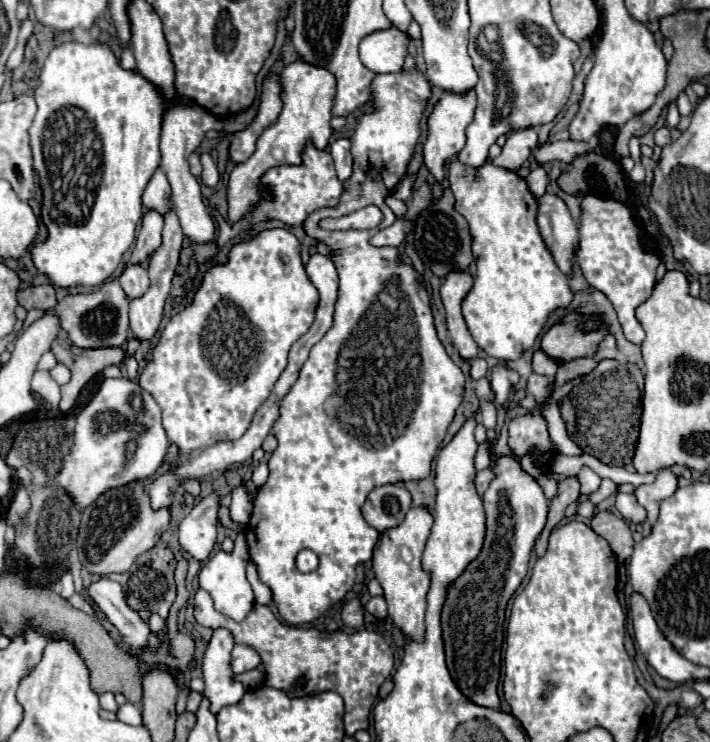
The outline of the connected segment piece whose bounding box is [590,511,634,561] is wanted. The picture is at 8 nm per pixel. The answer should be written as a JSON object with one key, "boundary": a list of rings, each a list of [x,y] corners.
{"boundary":[[[600,511],[592,517],[590,527],[594,533],[598,533],[600,537],[604,537],[608,541],[610,549],[616,553],[616,557],[620,561],[626,561],[632,555],[632,549],[634,549],[632,531],[620,515]]]}

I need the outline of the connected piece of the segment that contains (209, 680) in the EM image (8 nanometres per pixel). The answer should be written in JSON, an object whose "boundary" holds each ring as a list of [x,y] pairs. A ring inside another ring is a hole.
{"boundary":[[[216,629],[202,661],[204,673],[204,691],[202,695],[210,701],[210,709],[216,715],[222,707],[236,705],[246,689],[242,683],[232,679],[230,669],[230,651],[234,647],[234,637],[226,629]]]}

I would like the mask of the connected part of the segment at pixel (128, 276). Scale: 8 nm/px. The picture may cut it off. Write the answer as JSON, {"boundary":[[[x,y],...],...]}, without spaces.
{"boundary":[[[134,265],[134,267],[128,267],[122,275],[120,275],[120,283],[122,283],[122,289],[126,291],[126,295],[130,299],[136,299],[136,297],[142,297],[148,289],[150,289],[150,277],[148,277],[148,271],[146,267],[142,265]]]}

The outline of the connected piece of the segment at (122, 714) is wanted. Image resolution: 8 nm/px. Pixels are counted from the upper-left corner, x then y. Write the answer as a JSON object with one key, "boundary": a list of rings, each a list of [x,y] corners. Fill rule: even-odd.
{"boundary":[[[132,703],[122,705],[116,715],[118,715],[118,719],[120,719],[122,723],[128,723],[128,725],[142,725],[142,713],[140,713],[140,709],[134,707]]]}

